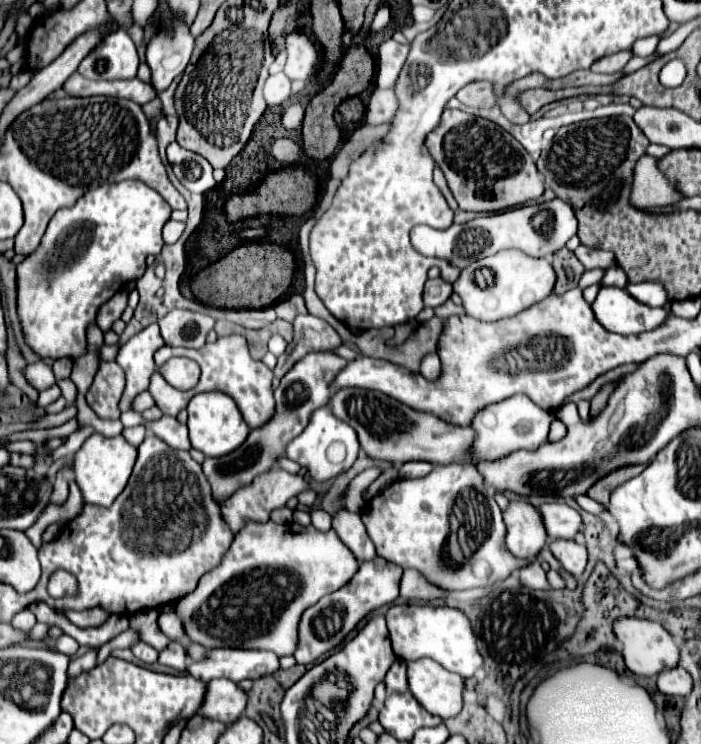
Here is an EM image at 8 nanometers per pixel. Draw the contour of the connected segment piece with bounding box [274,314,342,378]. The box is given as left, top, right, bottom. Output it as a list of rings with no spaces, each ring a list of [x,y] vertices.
[[[312,314],[296,316],[294,322],[294,334],[300,334],[294,342],[288,344],[286,352],[278,358],[278,364],[274,368],[276,378],[282,378],[296,360],[304,358],[310,352],[320,352],[320,350],[334,350],[342,344],[338,332],[322,318],[316,318]]]

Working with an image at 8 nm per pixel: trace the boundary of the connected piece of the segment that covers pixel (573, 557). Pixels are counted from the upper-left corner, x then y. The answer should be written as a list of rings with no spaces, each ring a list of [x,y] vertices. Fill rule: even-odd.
[[[552,540],[550,542],[550,552],[554,554],[554,558],[564,566],[564,570],[568,570],[574,576],[580,576],[586,568],[586,546],[574,542],[574,540]]]

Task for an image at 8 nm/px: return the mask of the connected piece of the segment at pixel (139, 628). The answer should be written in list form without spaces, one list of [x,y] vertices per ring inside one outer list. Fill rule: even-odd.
[[[157,609],[140,610],[130,616],[130,628],[138,632],[138,640],[156,646],[166,646],[170,642],[168,636],[164,636],[158,628],[157,619],[160,614]]]

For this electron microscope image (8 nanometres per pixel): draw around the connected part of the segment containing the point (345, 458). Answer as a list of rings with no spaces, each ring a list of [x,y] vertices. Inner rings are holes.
[[[322,406],[318,408],[312,418],[310,418],[310,424],[306,426],[306,430],[302,434],[298,434],[292,442],[288,442],[288,450],[286,450],[286,456],[294,462],[298,462],[300,466],[304,466],[310,474],[312,480],[316,482],[324,482],[324,480],[330,480],[330,478],[336,478],[338,474],[346,472],[358,458],[358,450],[360,450],[360,444],[358,444],[358,438],[356,438],[356,432],[352,426],[348,426],[346,422],[338,420],[328,406]]]

